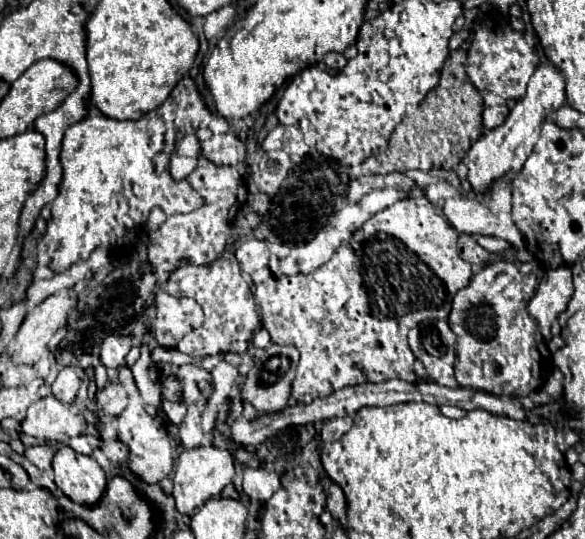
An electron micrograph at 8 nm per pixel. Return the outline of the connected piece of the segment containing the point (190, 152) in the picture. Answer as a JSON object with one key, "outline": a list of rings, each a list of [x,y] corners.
{"outline":[[[182,134],[182,138],[178,138],[178,146],[174,148],[176,154],[180,156],[188,156],[192,160],[200,160],[200,150],[198,150],[198,140],[194,134]]]}

